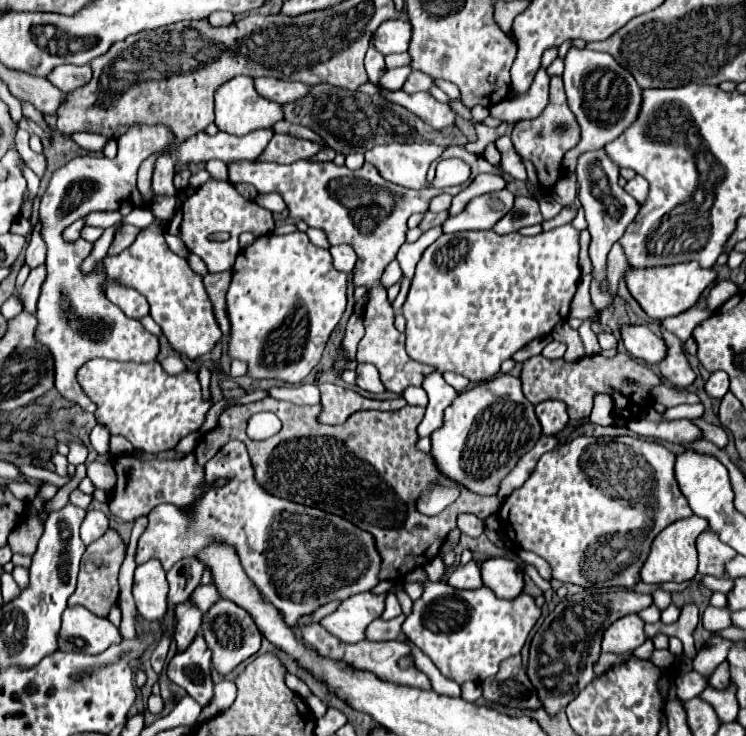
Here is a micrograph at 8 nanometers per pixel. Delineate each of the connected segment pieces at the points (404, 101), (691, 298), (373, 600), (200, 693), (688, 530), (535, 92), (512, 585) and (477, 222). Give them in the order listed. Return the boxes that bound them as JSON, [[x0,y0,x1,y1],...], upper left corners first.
[[384,90,454,128],[626,262,718,320],[320,592,384,642],[166,634,214,706],[640,516,708,584],[490,68,550,124],[480,558,524,598],[442,190,514,234]]

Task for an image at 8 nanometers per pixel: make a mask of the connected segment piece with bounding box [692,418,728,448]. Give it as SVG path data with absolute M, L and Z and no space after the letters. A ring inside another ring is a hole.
M696 418L696 420L692 420L692 422L702 430L702 436L704 436L706 440L714 442L718 448L726 448L726 444L728 444L728 434L726 434L724 428L714 426L714 424L708 424L708 422L702 420L702 418Z

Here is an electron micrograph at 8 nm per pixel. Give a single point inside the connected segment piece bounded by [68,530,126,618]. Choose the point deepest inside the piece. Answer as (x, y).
(97, 589)

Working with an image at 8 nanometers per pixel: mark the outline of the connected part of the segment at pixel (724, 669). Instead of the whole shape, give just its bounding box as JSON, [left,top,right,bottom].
[710,662,730,690]

